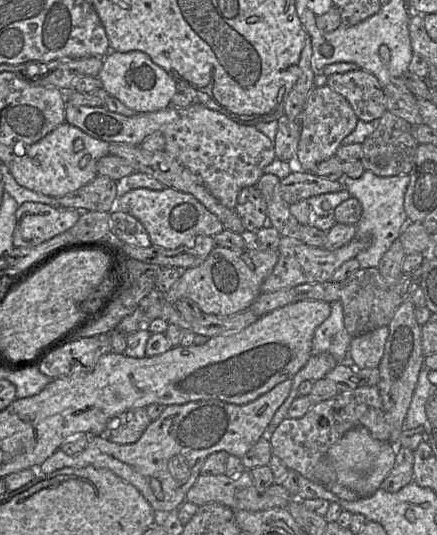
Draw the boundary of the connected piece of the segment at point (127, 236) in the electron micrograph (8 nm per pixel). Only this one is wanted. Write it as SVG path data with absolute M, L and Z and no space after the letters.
M115 210L110 213L110 219L112 234L121 241L143 248L152 245L146 229L141 222L132 215L120 210Z

